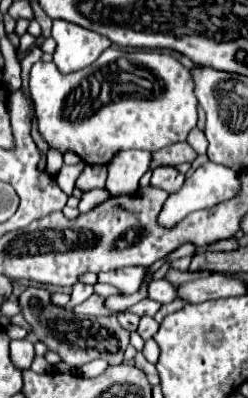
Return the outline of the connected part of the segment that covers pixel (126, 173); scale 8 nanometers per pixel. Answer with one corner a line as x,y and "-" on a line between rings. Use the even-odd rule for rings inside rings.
123,151
117,153
109,167
107,177
107,191
115,195
131,195
139,189
139,179
151,165
151,153
147,151

